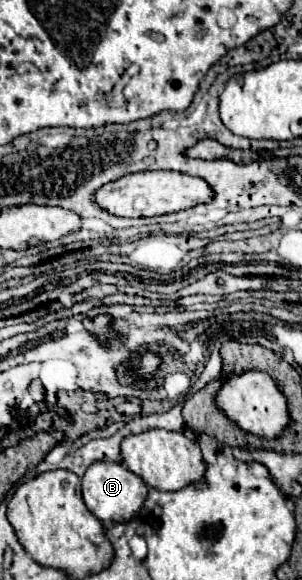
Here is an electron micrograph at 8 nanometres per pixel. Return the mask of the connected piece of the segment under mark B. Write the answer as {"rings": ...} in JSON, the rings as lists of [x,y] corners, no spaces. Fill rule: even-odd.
{"rings":[[[95,462],[83,474],[83,500],[87,508],[103,522],[121,522],[133,518],[147,496],[147,484],[121,462]]]}

